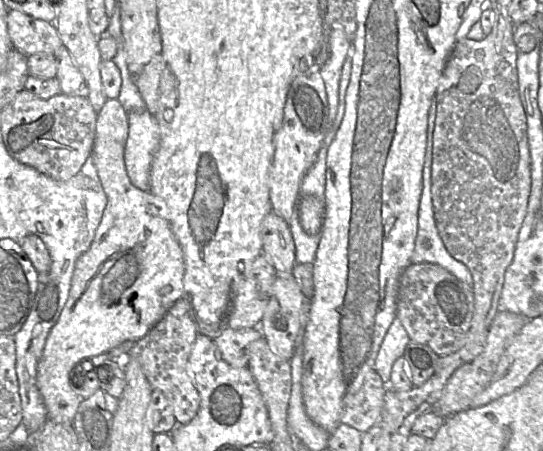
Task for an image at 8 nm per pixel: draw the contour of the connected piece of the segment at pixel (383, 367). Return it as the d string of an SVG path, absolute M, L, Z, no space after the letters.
M395 317L383 339L374 364L374 370L384 383L390 381L394 362L403 356L405 348L410 342L411 339L400 319Z

